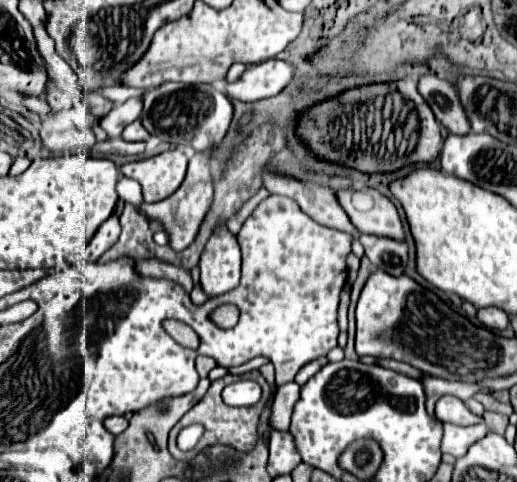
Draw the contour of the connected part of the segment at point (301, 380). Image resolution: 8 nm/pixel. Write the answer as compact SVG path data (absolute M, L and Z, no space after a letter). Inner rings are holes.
M314 359L312 363L306 363L306 365L298 371L298 375L296 375L296 383L298 383L298 385L304 385L304 383L306 383L312 375L316 375L316 373L320 371L320 367L326 365L326 363L328 363L326 359Z

